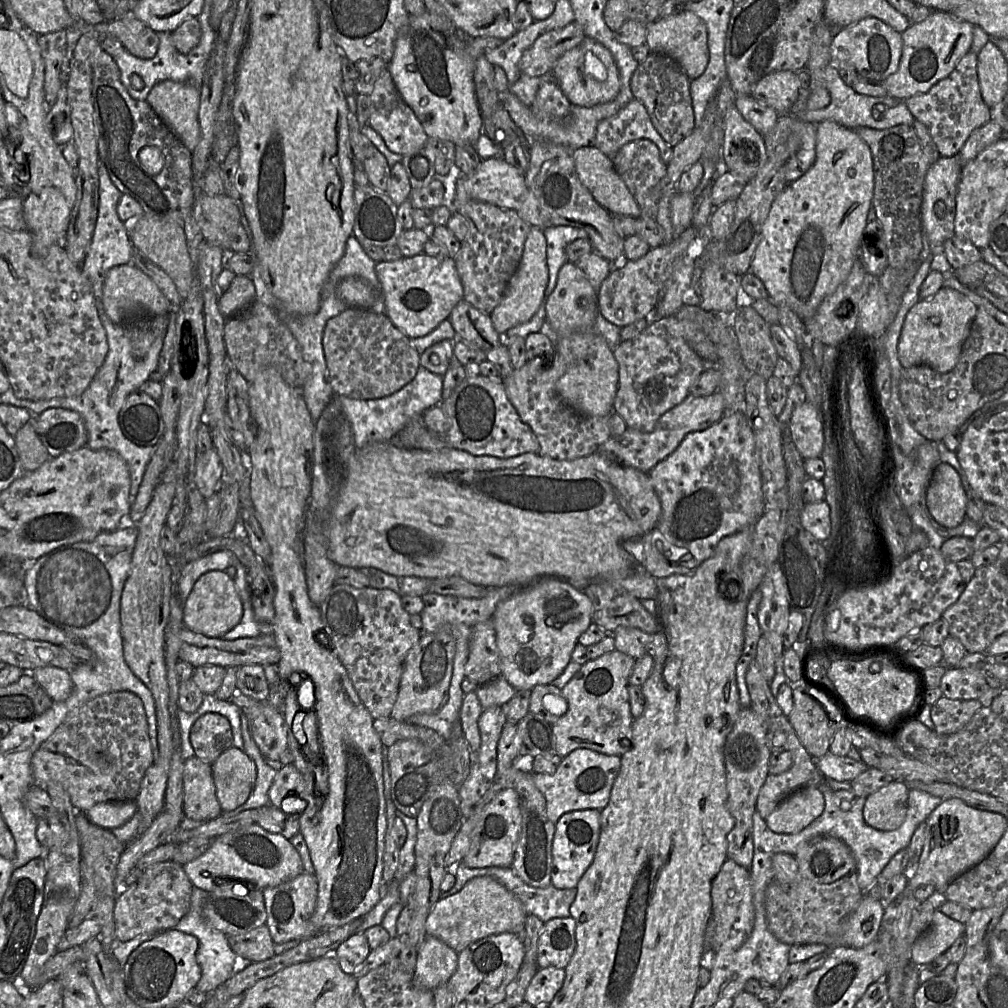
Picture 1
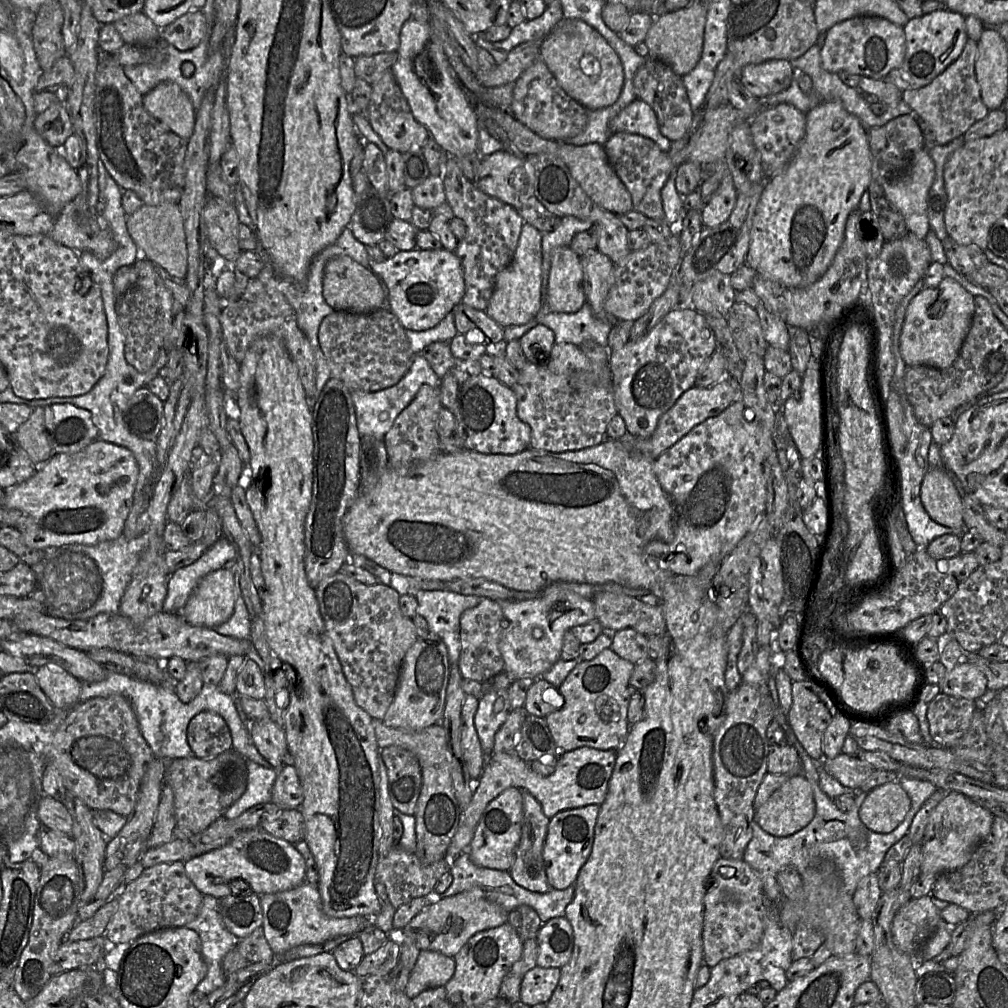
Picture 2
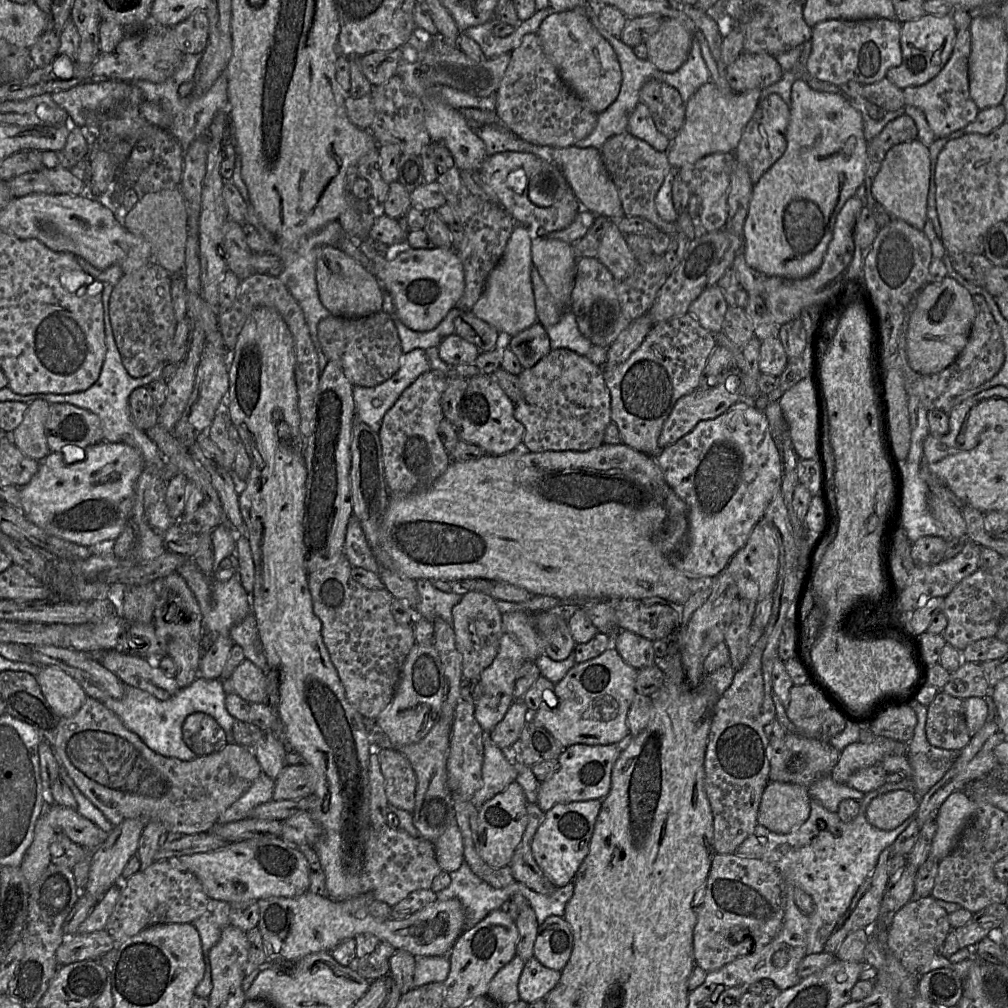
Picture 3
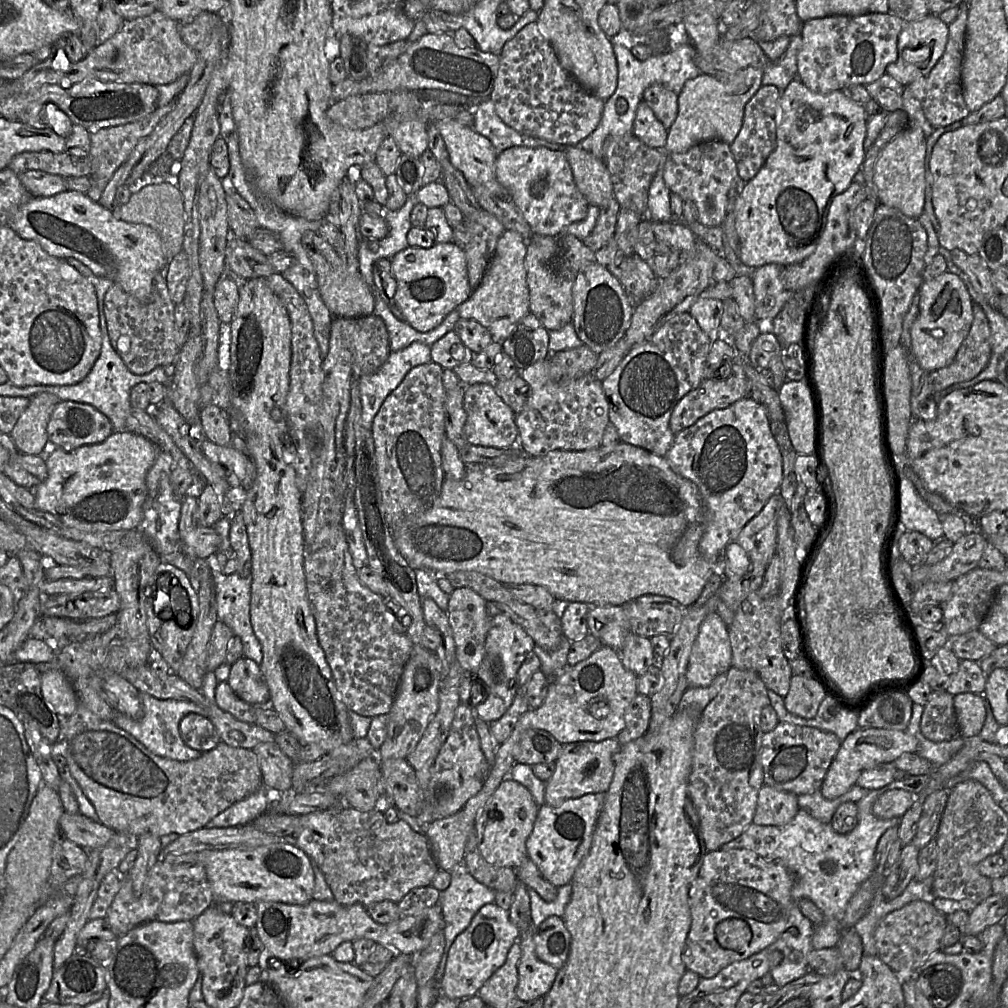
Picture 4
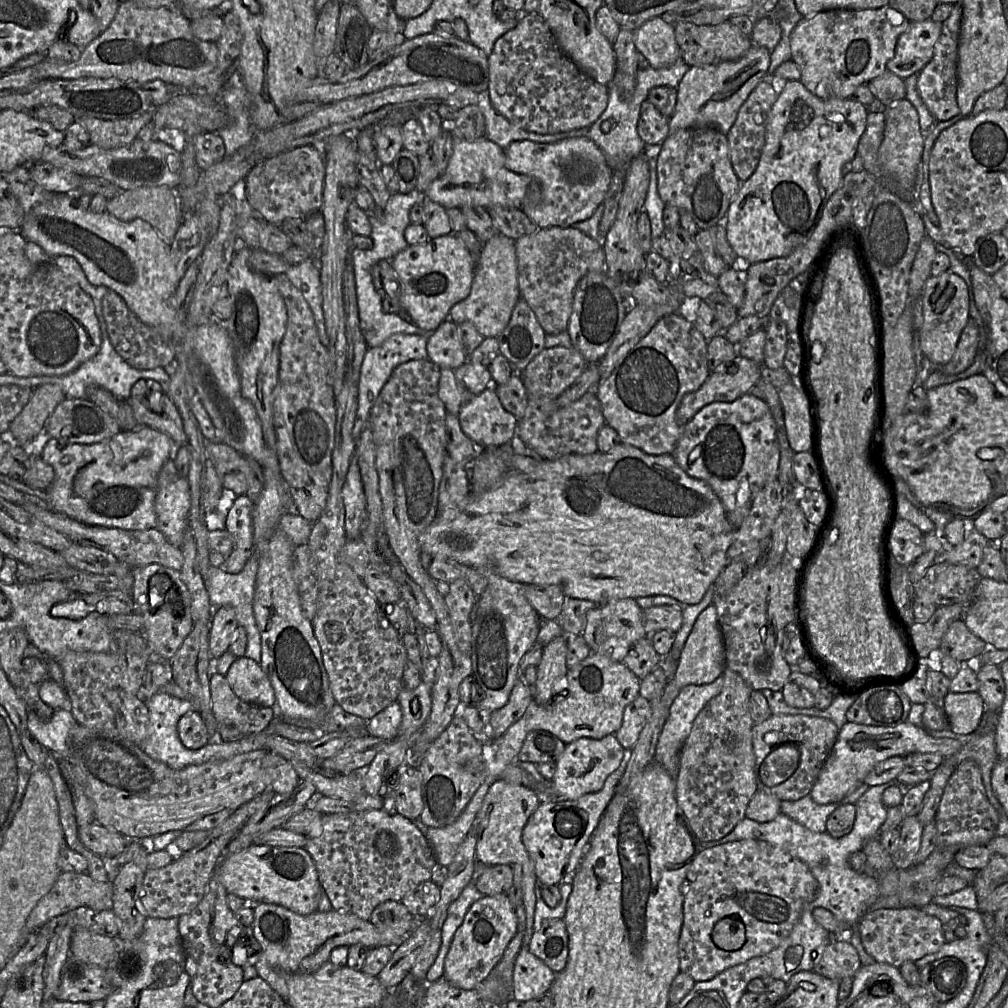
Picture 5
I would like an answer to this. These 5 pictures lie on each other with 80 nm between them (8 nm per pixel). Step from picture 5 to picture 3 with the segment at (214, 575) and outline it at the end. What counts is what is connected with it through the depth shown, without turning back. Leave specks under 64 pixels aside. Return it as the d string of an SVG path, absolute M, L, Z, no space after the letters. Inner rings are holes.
M251 593L250 612L241 622L239 622L238 624L234 625L231 628L229 635L234 643L238 644L240 647L243 648L245 657L251 660L259 668L261 668L264 671L264 674L266 676L266 673L268 672L269 669L267 667L265 653L264 653L263 646L258 634L256 619L252 611L252 593Z

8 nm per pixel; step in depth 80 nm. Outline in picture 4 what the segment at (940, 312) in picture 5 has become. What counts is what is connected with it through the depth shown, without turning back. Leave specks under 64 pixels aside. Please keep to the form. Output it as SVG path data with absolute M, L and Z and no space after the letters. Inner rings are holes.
M948 271L935 278L926 278L919 292L919 311L910 331L912 353L922 369L932 372L948 366L954 360L973 322L973 300L962 280Z

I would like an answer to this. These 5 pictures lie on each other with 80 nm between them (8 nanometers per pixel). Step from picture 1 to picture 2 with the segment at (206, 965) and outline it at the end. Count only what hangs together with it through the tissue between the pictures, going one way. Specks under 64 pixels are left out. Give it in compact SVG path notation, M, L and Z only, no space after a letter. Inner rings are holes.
M203 894L198 914L185 927L194 930L199 935L202 958L207 965L207 973L195 990L209 995L225 983L226 978L222 971L222 960L231 949L237 947L239 939L226 929L219 911L219 899L209 894Z

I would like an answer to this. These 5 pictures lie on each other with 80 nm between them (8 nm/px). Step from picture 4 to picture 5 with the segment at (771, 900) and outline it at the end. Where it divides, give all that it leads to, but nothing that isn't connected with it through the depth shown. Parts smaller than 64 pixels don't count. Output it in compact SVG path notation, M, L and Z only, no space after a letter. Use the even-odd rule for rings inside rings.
M743 839L703 849L686 875L683 924L678 942L680 972L688 974L696 982L708 981L730 967L771 952L789 936L803 911L818 893L819 883L808 866L769 842ZM725 917L739 918L745 926L746 942L739 950L723 950L712 939L715 924Z

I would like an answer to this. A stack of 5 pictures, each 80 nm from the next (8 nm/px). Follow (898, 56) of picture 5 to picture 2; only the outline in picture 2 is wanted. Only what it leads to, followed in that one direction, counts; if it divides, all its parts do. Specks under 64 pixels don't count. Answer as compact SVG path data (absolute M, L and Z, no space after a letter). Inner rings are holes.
M949 9L938 10L909 19L903 26L906 41L904 60L887 77L902 92L929 84L961 54L968 35L964 16Z

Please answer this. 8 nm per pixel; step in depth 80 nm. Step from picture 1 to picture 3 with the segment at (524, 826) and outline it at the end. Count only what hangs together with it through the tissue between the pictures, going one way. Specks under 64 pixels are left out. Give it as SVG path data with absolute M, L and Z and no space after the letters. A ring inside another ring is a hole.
M527 803L528 823L522 840L514 852L510 869L517 882L543 895L549 895L555 886L537 865L532 854L532 841L545 813L535 803Z

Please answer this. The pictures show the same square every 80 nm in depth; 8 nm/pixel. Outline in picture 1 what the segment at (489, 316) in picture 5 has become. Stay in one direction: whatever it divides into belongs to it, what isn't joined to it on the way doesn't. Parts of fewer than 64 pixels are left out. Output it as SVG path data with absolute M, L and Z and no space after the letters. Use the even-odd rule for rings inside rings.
M531 227L523 248L519 266L509 280L500 303L490 313L496 331L505 337L510 328L530 320L537 312L549 281L547 244L542 230Z

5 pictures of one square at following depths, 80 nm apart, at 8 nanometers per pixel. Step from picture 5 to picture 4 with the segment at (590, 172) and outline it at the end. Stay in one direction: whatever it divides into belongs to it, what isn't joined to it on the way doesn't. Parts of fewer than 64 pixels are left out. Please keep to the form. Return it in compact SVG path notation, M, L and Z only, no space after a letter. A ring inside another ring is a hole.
M544 146L507 148L496 158L495 175L509 192L511 202L520 209L534 234L558 236L570 224L581 221L587 215L589 203L577 188L562 150Z

